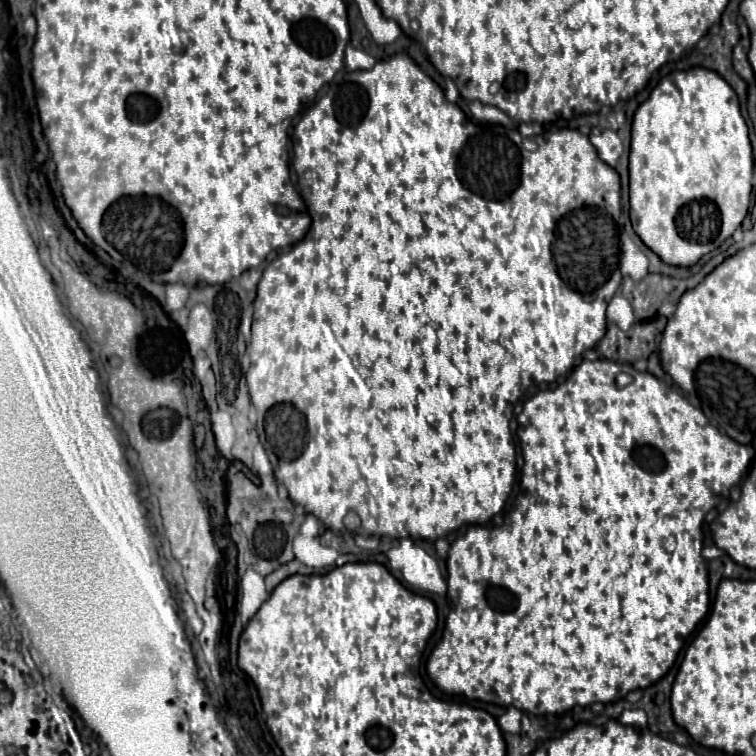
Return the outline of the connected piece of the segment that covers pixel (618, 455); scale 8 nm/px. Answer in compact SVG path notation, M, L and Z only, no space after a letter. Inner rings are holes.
M584 359L556 389L546 389L530 397L518 415L516 433L520 437L520 449L524 455L516 505L504 517L500 527L476 525L470 527L462 537L454 539L446 561L446 597L450 613L442 641L428 657L428 677L444 693L464 695L472 701L494 703L500 707L516 707L530 715L564 715L576 705L588 707L592 703L614 703L624 699L630 691L654 685L668 673L688 635L708 613L710 595L706 561L702 557L702 521L706 513L712 511L720 501L726 501L730 497L730 489L742 481L746 469L750 469L750 461L754 459L754 449L750 449L750 445L736 443L734 439L726 437L726 433L720 433L708 423L706 415L698 407L690 405L682 393L668 387L662 379L650 375L648 371L636 371L632 365L608 359ZM618 373L630 373L634 377L632 383L618 387Z

